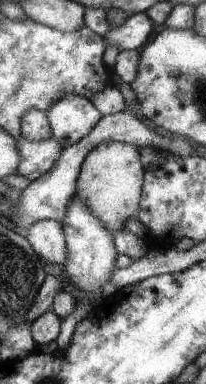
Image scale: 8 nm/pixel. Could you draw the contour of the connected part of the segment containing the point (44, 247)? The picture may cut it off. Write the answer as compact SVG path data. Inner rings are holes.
M51 219L38 220L27 228L24 236L44 263L63 266L66 261L66 246L59 221Z

